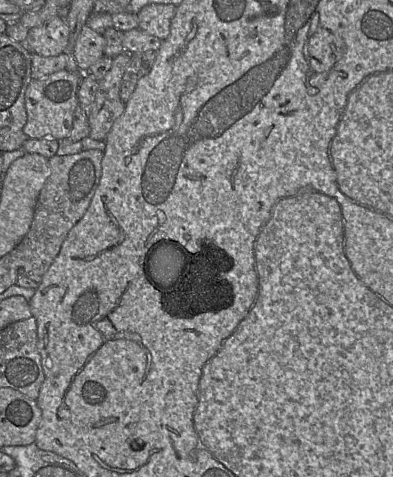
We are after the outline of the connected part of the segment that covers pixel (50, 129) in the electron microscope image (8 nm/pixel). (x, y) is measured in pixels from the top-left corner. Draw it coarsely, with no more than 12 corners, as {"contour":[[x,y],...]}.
{"contour":[[57,71],[25,92],[28,138],[70,135],[81,75]]}

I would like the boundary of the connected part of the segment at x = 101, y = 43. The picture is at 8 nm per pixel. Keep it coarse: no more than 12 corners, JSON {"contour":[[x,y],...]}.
{"contour":[[85,24],[73,49],[79,71],[104,56],[105,38]]}

